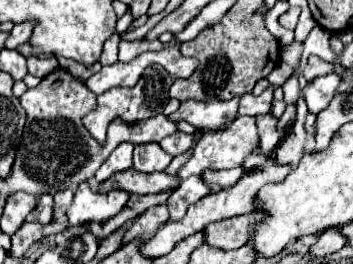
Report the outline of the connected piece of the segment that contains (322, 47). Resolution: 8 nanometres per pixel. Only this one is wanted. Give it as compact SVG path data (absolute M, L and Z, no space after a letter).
M315 25L309 33L309 37L305 39L305 51L303 51L303 57L301 57L301 65L299 65L299 71L305 67L307 63L307 57L309 55L317 55L321 57L323 61L335 61L335 55L329 47L329 33L325 29L321 29L319 25Z

